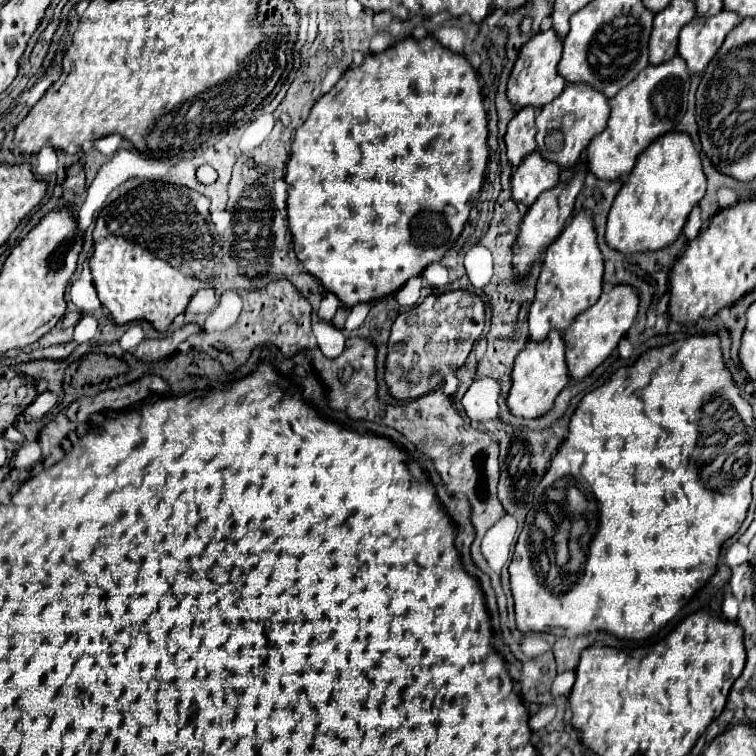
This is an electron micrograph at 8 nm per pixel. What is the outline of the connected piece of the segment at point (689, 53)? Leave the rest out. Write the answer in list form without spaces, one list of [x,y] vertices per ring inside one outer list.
[[[722,10],[714,16],[696,16],[680,30],[678,54],[686,60],[688,70],[698,74],[714,58],[726,34],[740,22],[732,10]]]

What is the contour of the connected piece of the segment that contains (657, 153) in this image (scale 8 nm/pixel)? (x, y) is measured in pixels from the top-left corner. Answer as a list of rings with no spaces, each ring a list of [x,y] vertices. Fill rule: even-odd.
[[[676,130],[662,134],[662,138],[652,140],[650,146],[640,154],[636,166],[632,168],[620,192],[616,194],[608,214],[606,242],[620,252],[644,252],[644,250],[660,250],[670,246],[682,232],[682,226],[690,210],[700,202],[704,192],[706,192],[706,176],[702,172],[702,158],[694,148],[692,138],[686,132],[676,132]]]

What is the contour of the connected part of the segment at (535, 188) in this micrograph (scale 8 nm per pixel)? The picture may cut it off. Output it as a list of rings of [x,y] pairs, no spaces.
[[[532,152],[522,158],[512,176],[512,200],[532,204],[538,194],[550,190],[560,180],[560,166],[540,158],[540,152]]]

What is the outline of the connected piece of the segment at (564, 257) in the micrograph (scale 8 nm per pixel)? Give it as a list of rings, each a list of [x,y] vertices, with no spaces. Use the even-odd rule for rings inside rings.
[[[580,210],[570,218],[570,224],[546,248],[542,270],[536,284],[536,298],[530,306],[530,338],[544,340],[550,330],[564,332],[576,314],[590,308],[602,294],[604,258],[598,248],[592,210]]]

